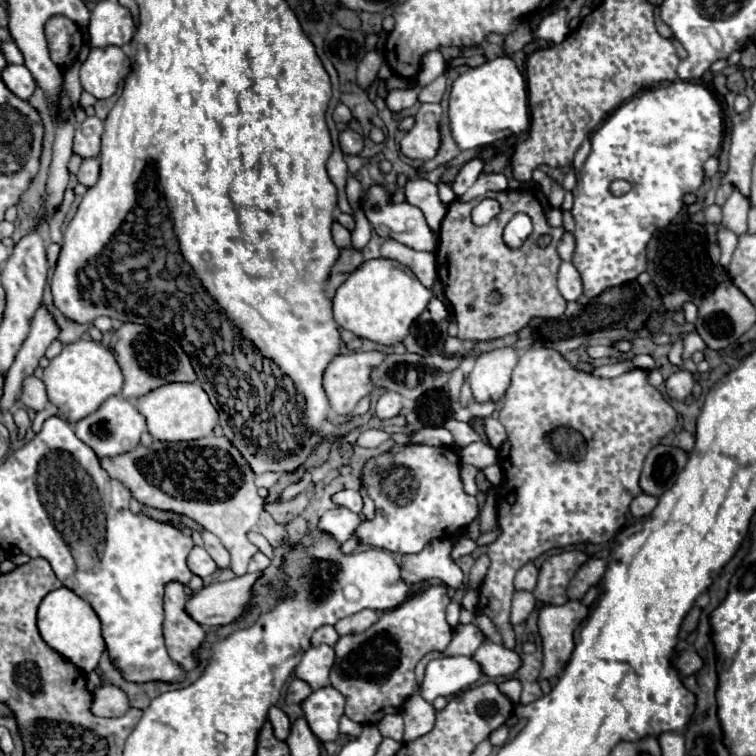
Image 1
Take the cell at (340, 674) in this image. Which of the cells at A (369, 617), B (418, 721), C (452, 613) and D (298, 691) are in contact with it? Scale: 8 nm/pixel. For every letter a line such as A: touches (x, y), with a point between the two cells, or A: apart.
A: touches (364, 630)
B: touches (407, 699)
C: touches (445, 615)
D: apart

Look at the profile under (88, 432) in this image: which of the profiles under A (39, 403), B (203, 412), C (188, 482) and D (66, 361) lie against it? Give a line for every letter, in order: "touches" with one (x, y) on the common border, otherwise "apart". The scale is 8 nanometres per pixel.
A: apart
B: touches (141, 414)
C: touches (121, 453)
D: touches (98, 408)

